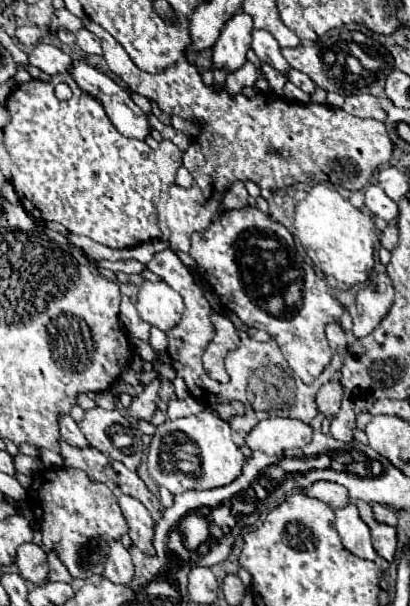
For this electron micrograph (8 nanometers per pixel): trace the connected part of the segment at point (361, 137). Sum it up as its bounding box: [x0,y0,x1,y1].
[83,17,393,254]

